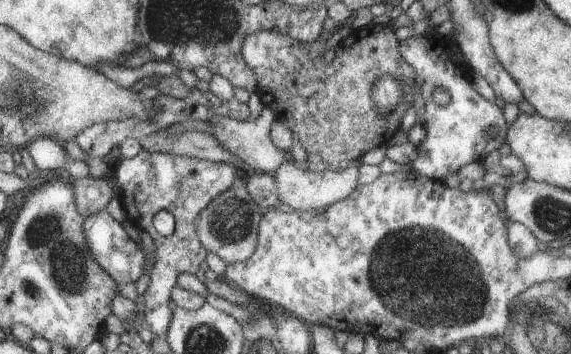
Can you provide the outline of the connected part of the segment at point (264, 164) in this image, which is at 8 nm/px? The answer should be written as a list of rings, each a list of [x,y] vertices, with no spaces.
[[[265,104],[259,116],[252,121],[236,121],[227,117],[213,115],[205,122],[208,123],[210,135],[220,144],[232,151],[242,163],[246,163],[253,173],[260,172],[272,175],[283,161],[288,159],[287,154],[276,149],[270,139],[270,123],[275,119],[272,110]]]

